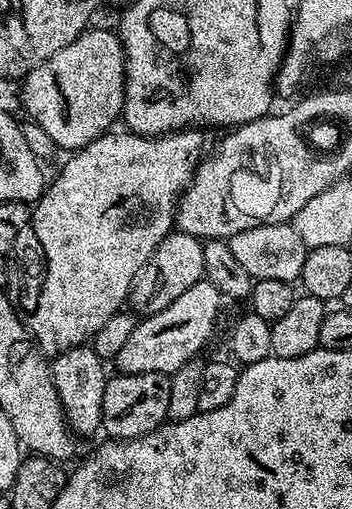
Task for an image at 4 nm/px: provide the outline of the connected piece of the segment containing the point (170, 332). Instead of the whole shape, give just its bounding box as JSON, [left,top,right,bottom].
[116,280,223,376]

